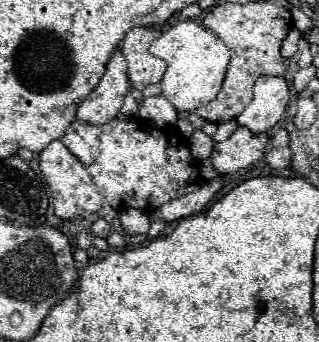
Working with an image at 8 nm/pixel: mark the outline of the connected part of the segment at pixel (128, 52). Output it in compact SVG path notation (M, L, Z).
M137 26L127 32L121 52L127 60L129 68L129 80L135 90L143 90L149 84L161 82L167 62L163 58L155 58L149 52L151 42L157 38L157 30L149 26Z

